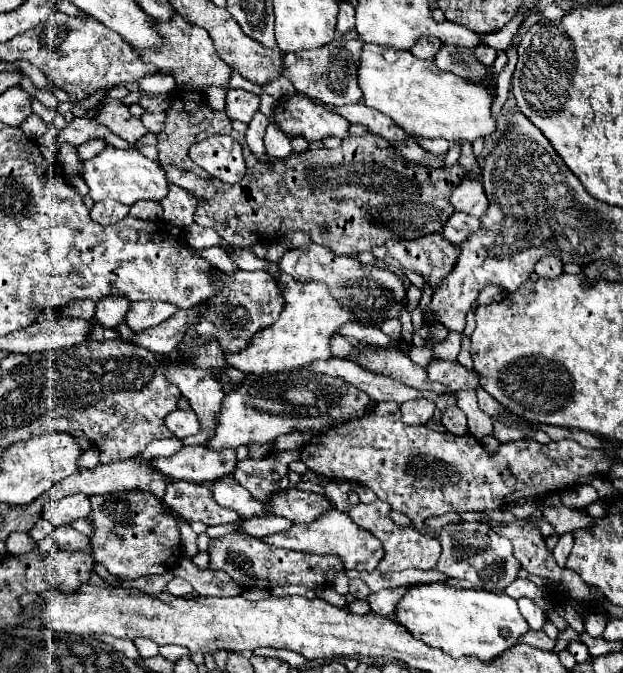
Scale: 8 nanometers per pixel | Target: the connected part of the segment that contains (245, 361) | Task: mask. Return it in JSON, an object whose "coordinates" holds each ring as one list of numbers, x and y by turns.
{"coordinates":[[282,273,278,279,278,287,284,295,284,315,270,327,258,331,254,339,250,339,250,347,234,355,226,355,226,363,246,375,266,375,266,373,282,373,300,369,318,359,330,359,330,337,340,329,340,325,348,321,356,321,348,309,338,305,330,295,328,287,318,281,300,283,290,275]]}

